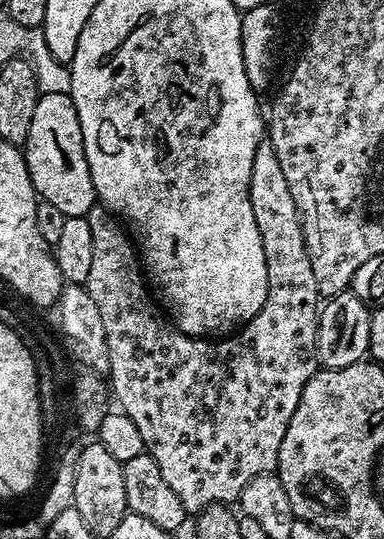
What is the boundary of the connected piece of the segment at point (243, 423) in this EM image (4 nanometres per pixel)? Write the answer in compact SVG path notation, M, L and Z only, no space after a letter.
M267 138L260 141L258 150L254 150L254 166L250 166L250 206L254 206L254 222L258 222L258 234L262 234L262 246L266 254L266 274L268 275L266 302L262 306L262 310L258 310L254 319L248 321L235 334L228 334L223 338L197 338L178 331L176 325L166 315L165 309L154 299L153 293L146 283L146 272L142 267L138 249L129 229L121 223L116 213L99 202L88 211L86 217L90 226L90 239L94 241L94 255L90 262L90 278L86 287L90 298L94 298L94 302L98 302L98 311L102 313L102 327L106 329L106 346L110 358L108 372L110 377L112 376L112 380L110 379L111 395L114 397L115 403L116 400L120 403L117 404L119 411L125 412L130 418L130 422L134 422L134 426L138 426L138 431L142 433L144 450L154 458L154 462L158 462L158 470L162 470L162 478L166 478L170 490L174 490L174 494L178 494L178 498L182 498L182 506L190 514L199 514L211 504L235 505L240 499L242 490L246 490L246 486L251 480L275 473L278 450L282 450L282 438L286 438L286 426L290 426L290 418L294 418L294 410L298 410L298 400L302 398L302 390L306 390L306 382L310 382L310 378L321 367L318 358L318 322L320 321L322 297L318 290L318 282L314 282L314 266L310 262L310 254L304 241L304 226L300 219L300 211L296 208L294 194L290 194L286 174L282 174L278 154L274 154L274 146Z

